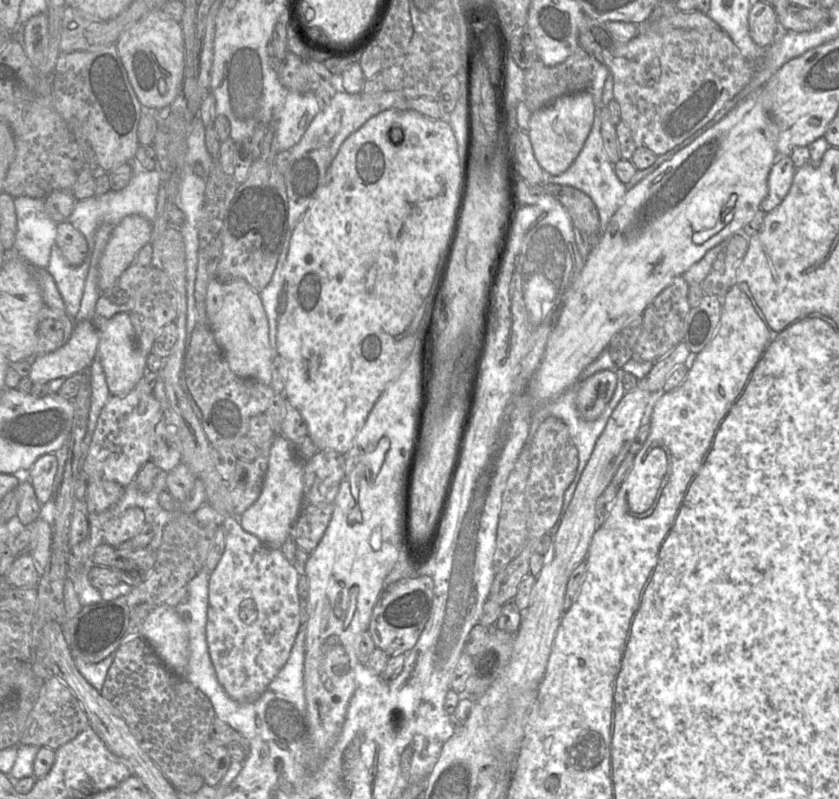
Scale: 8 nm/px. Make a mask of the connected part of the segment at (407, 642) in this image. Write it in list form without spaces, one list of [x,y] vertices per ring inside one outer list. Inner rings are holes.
[[[420,574],[386,585],[368,627],[376,647],[388,656],[407,654],[412,650],[429,619],[433,594],[434,583],[429,575]]]

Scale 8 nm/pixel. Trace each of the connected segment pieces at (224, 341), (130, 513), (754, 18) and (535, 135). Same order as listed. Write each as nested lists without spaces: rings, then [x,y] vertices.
[[[212,277],[207,286],[206,314],[215,339],[225,352],[231,371],[239,377],[253,378],[271,385],[272,350],[269,324],[259,292],[242,278],[223,283]]]
[[[129,508],[105,524],[103,543],[118,547],[138,534],[145,523],[145,512],[141,508]]]
[[[754,1],[748,16],[749,34],[760,47],[768,47],[780,33],[774,8],[768,3]]]
[[[590,91],[561,96],[532,112],[528,135],[535,158],[546,173],[560,175],[572,165],[591,131],[594,117],[595,105]]]

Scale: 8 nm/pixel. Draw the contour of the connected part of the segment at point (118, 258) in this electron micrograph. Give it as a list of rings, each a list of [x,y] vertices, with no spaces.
[[[137,214],[126,216],[112,228],[99,261],[98,287],[101,292],[113,286],[140,248],[151,242],[152,232],[153,222]]]

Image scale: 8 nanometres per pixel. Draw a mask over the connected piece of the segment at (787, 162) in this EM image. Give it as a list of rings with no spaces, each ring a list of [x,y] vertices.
[[[779,156],[776,159],[768,175],[768,193],[761,202],[761,210],[769,213],[780,205],[792,186],[795,172],[790,156]]]

